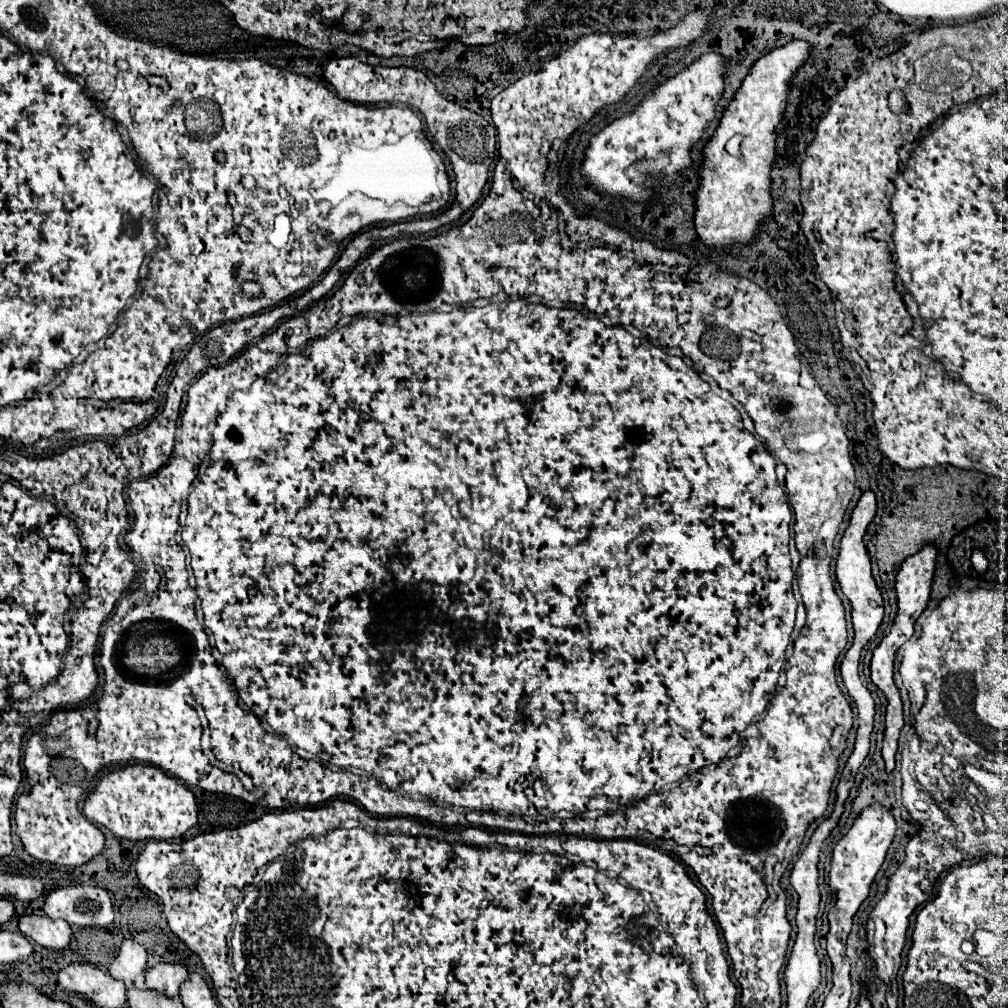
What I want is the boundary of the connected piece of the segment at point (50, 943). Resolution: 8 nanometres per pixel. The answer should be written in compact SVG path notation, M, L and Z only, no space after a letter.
M24 915L18 919L20 933L42 947L64 949L72 939L72 929L62 919L48 919L40 915Z

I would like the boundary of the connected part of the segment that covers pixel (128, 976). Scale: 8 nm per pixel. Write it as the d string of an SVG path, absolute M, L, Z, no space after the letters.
M124 939L118 949L118 955L108 967L110 975L126 983L134 983L144 975L146 959L148 959L148 951L140 943L132 939Z

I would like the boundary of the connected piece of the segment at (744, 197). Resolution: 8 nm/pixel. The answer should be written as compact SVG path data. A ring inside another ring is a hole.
M790 41L788 45L760 57L724 109L714 135L706 141L702 149L704 161L698 169L694 225L696 233L708 247L750 243L758 231L758 223L770 217L772 197L768 189L772 163L776 159L776 127L782 121L790 79L808 59L808 53L810 45L806 41ZM732 135L742 135L740 157L734 157L724 149Z

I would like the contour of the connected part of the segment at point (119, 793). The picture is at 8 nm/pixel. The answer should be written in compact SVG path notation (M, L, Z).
M132 763L110 769L86 797L82 807L86 819L110 829L116 837L130 841L176 839L198 823L198 803L194 793L176 777L148 763Z

